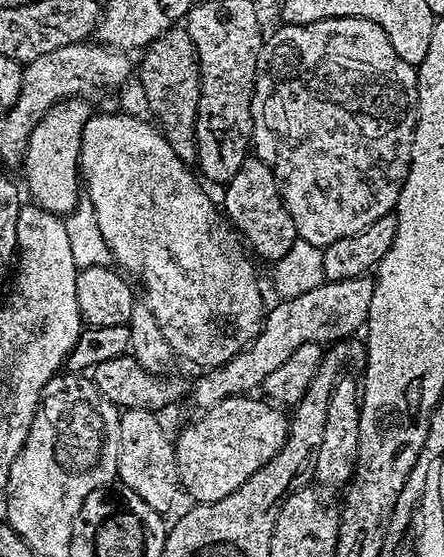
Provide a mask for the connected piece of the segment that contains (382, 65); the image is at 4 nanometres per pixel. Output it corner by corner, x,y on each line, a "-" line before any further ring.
323,19
317,23
307,23
297,27
284,25
281,28
281,31
273,33
272,39
270,35
264,50
260,52
260,66
256,69
256,90
252,93
252,147
254,148
255,158
263,161
274,173
276,184
280,187
280,196
284,198
286,209
296,226
297,236
310,241
310,245
323,249
334,241
338,241
338,237
350,237
354,233
362,233
362,229
374,225
374,221
378,221
378,217
386,217
395,212
396,202
402,193
402,185
408,176
408,167
412,164
412,142
416,132
416,98
418,97
418,89
416,88
417,68
410,66
406,61
402,61
402,57
398,57
398,53
394,53
394,45
390,45
390,37
386,37
384,30
378,25
374,25
374,21
366,21
365,19

